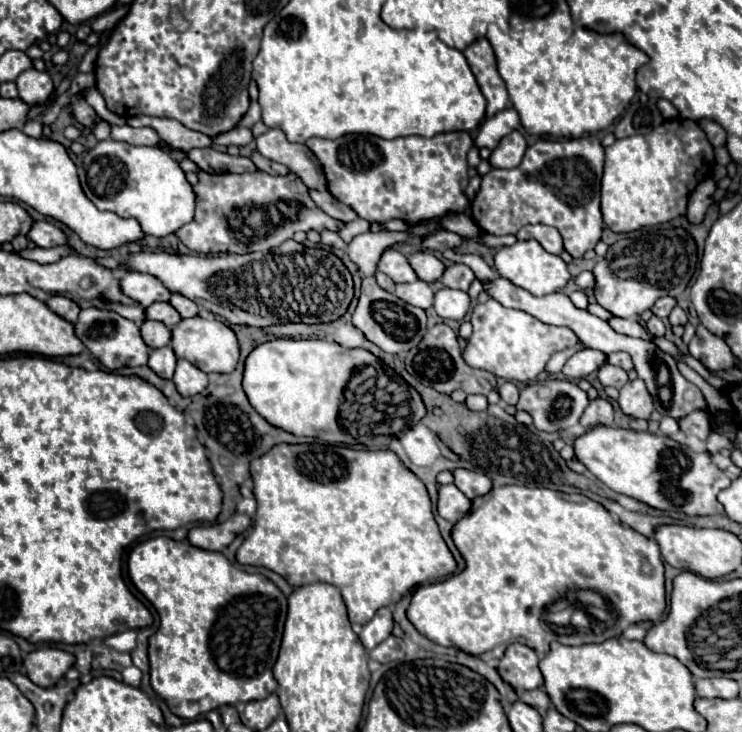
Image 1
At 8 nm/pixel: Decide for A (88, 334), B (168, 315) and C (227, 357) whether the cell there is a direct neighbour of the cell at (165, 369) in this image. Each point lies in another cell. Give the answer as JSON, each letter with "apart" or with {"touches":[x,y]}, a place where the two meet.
{"A":{"touches":[148,357]},"B":"apart","C":{"touches":[174,352]}}

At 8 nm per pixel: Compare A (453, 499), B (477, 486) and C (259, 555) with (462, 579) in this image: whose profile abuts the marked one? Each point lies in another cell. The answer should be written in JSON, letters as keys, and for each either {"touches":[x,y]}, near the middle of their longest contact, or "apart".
{"A":{"touches":[465,513]},"B":{"touches":[484,494]},"C":{"touches":[432,580]}}

